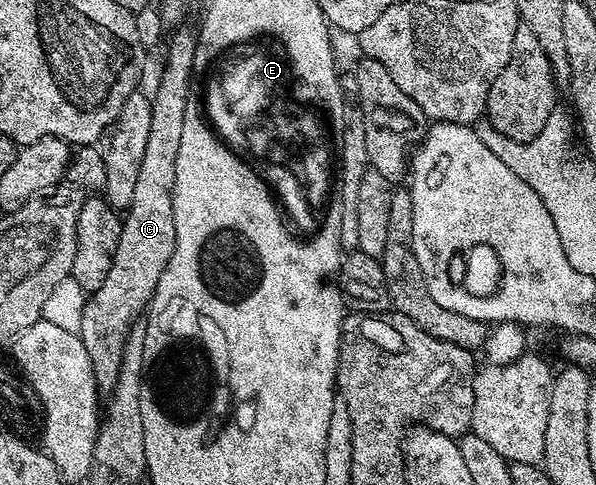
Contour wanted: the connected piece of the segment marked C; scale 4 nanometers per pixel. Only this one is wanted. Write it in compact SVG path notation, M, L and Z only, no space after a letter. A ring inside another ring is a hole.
M177 27L173 31L177 32L173 34L172 41L171 36L167 41L168 58L160 72L160 85L157 86L156 93L151 93L150 96L152 109L150 134L146 137L146 154L138 169L138 178L134 181L134 198L122 216L122 234L118 238L118 250L114 250L114 262L106 273L102 286L98 286L98 290L91 292L84 301L78 335L82 346L86 346L86 354L90 354L96 385L101 390L110 390L114 382L118 382L118 370L132 325L141 319L148 303L152 301L158 278L162 278L162 270L166 270L166 262L170 262L170 254L174 254L174 166L178 162L178 146L182 142L182 118L186 118L186 102L192 93L192 71L196 53L196 32L184 27Z

